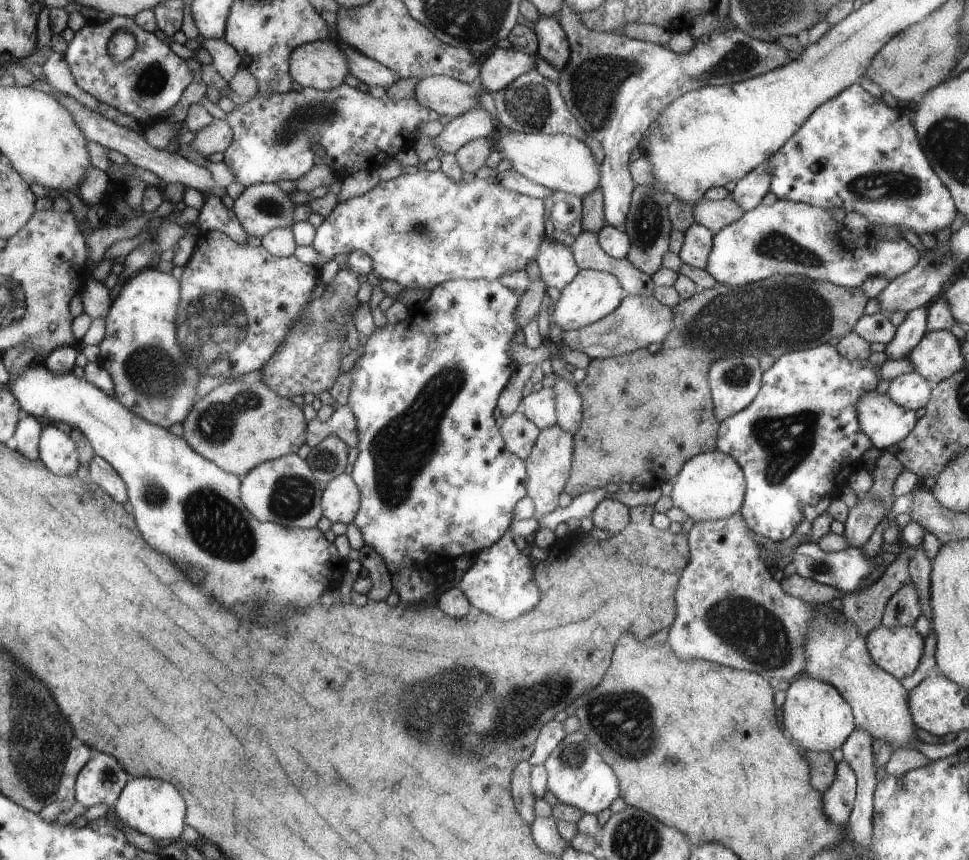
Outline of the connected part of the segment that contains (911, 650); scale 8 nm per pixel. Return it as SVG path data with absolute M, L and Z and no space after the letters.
M882 625L868 636L866 642L874 662L898 680L914 673L925 647L925 638L914 625L890 629Z

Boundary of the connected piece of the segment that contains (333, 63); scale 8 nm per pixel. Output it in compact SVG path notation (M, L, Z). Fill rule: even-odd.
M326 39L298 46L291 54L291 78L318 91L340 87L350 67L337 44L337 40Z

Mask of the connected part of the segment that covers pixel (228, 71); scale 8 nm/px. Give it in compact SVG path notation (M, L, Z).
M199 39L200 46L212 57L213 68L217 74L228 83L236 72L242 68L240 54L226 40Z

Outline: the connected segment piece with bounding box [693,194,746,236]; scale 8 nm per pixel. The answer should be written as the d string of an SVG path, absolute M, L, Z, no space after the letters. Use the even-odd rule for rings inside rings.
M732 194L720 201L707 200L704 197L693 204L693 220L710 230L713 236L743 218L745 212L733 200Z

